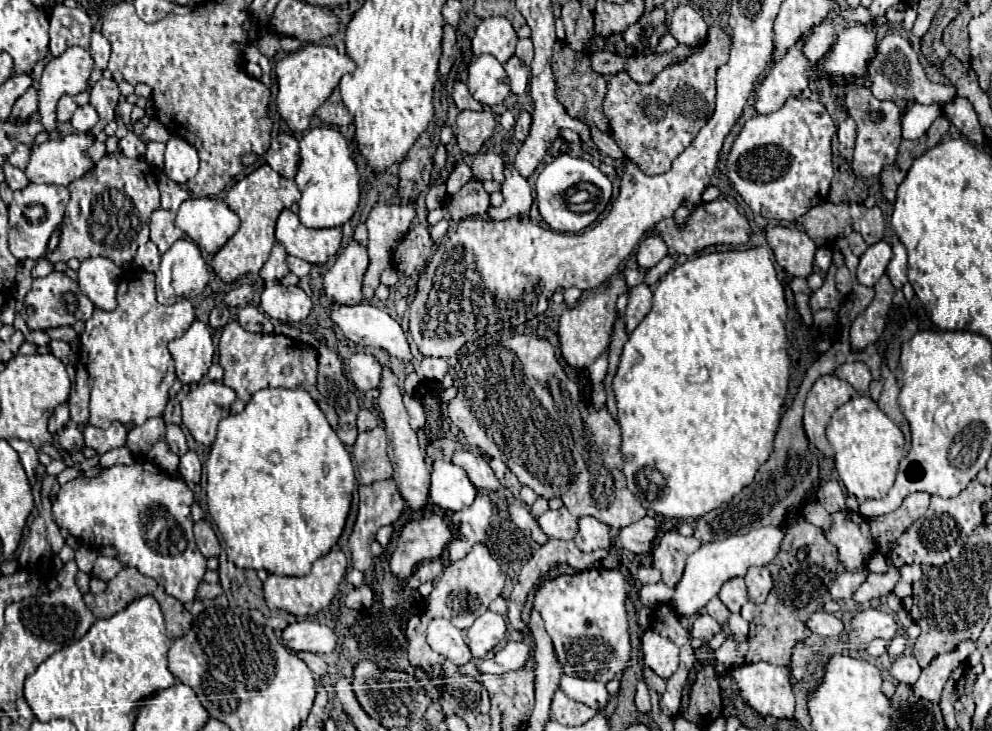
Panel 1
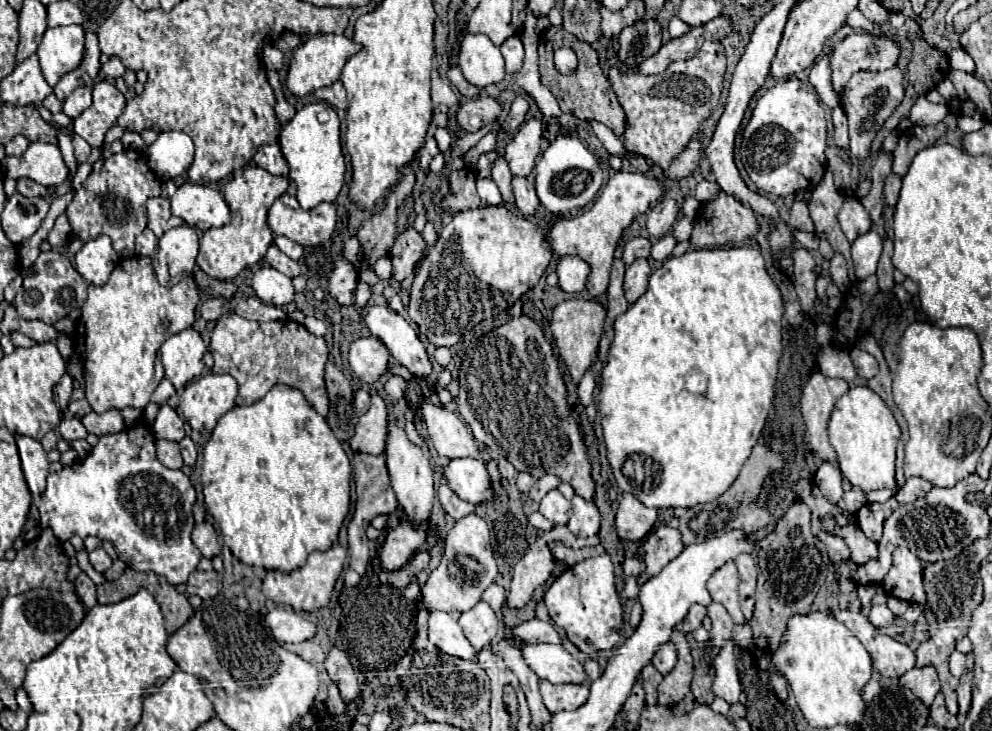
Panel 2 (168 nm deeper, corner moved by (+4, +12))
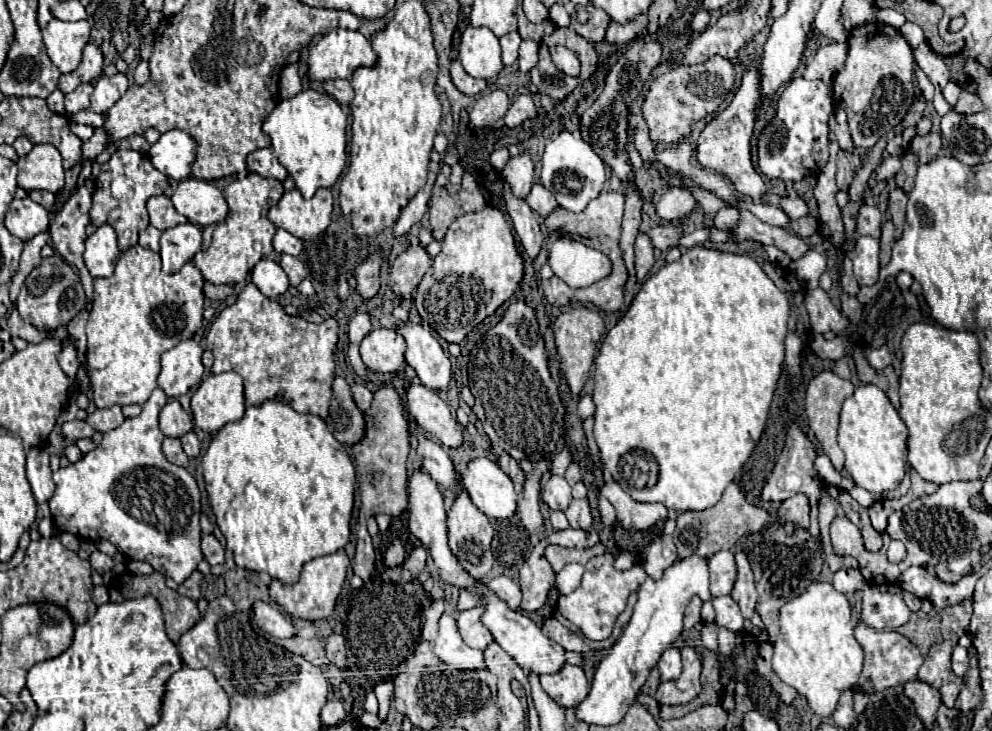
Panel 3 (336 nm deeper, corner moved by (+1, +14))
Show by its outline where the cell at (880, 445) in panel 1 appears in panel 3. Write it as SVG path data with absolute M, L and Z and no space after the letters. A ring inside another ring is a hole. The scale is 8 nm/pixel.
M861 385L845 399L837 441L845 453L845 471L859 487L871 493L885 493L901 483L905 475L903 453L907 447L907 427L877 385Z

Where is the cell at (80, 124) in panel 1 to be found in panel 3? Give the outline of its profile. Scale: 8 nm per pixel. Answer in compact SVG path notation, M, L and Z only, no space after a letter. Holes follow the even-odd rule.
M81 83L73 93L65 95L67 115L73 115L73 113L83 111L83 109L89 109L91 95L93 95L93 85L91 83Z

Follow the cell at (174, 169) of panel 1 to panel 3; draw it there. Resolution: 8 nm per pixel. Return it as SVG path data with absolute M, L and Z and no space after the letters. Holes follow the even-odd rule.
M171 129L163 133L155 145L151 145L149 159L165 177L181 181L191 173L191 165L195 161L195 141L185 131Z

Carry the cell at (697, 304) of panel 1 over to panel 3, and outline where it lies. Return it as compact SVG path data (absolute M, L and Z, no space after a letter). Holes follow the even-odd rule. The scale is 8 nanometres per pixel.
M693 247L693 249L687 249L687 251L681 255L681 259L663 265L655 275L651 275L651 277L643 283L643 287L641 287L641 291L635 295L631 307L627 309L627 313L623 315L623 319L619 319L619 323L607 333L607 337L605 337L601 349L599 349L599 355L597 355L597 359L595 359L597 385L595 385L595 391L593 391L593 401L595 401L595 407L597 407L597 409L595 409L595 439L597 439L597 445L599 445L599 451L601 451L601 463L603 463L603 467L613 475L613 479L615 479L635 501L663 503L667 509L675 509L675 511L689 511L689 509L691 509L691 511L701 511L701 509L713 507L713 505L721 499L725 487L735 479L735 475L739 473L739 469L745 465L745 461L749 459L749 453L753 451L753 447L757 445L757 441L761 439L761 433L763 433L763 429L765 429L765 421L767 421L767 415L769 415L771 397L773 397L773 391L775 391L775 387L777 387L777 379L779 379L779 375L781 375L781 365L783 365L783 359L785 359L785 345L783 345L783 341L785 341L785 333L787 333L787 319L789 319L789 301L787 301L785 293L775 287L775 283L765 275L765 271L761 269L761 265L759 265L753 257L749 257L749 255L735 255L735 253L725 253L715 249L705 249L705 247ZM653 461L655 461L657 467L659 467L657 483L647 485L647 479L649 479L649 477L645 477L645 483L643 483L643 473L649 473L649 469L651 469L649 463L653 463Z

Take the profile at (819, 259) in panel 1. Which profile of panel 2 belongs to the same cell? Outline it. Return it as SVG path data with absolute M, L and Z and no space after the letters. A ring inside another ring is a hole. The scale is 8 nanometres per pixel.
M794 229L794 231L796 231L796 241L800 241L804 247L808 247L808 249L818 247L818 241L816 241L814 233L806 233L806 231L800 231L800 229Z

